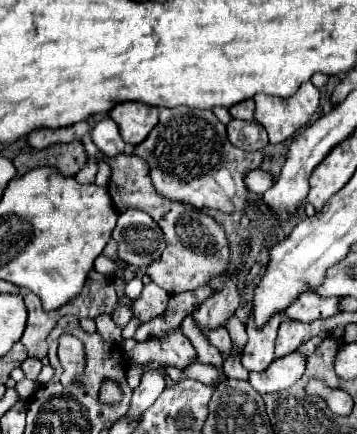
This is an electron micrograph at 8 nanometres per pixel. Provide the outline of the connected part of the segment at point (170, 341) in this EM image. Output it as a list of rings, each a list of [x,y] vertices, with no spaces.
[[[181,328],[168,332],[162,342],[149,340],[138,343],[133,338],[124,340],[123,352],[130,364],[142,365],[155,361],[178,370],[186,370],[196,358],[196,350],[182,334]]]

